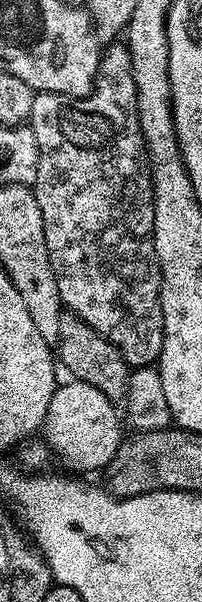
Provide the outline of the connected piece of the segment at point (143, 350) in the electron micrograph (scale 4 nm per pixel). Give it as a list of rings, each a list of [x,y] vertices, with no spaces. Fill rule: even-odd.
[[[114,42],[102,49],[99,57],[99,72],[95,75],[95,86],[89,96],[62,96],[56,92],[36,92],[29,117],[29,127],[33,130],[35,151],[38,155],[37,178],[33,191],[37,206],[41,206],[41,218],[45,230],[45,246],[49,250],[49,262],[57,278],[57,290],[64,305],[75,315],[81,317],[97,334],[104,336],[123,356],[132,369],[154,365],[163,349],[163,311],[159,301],[159,259],[155,253],[155,191],[151,185],[149,156],[145,151],[143,131],[139,125],[137,106],[137,86],[131,73],[131,51],[126,43]]]

